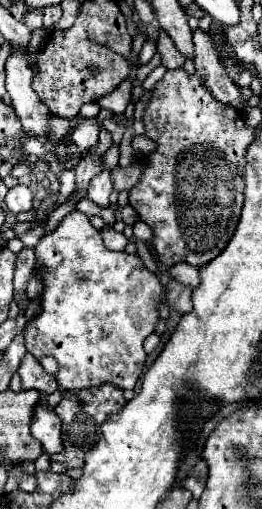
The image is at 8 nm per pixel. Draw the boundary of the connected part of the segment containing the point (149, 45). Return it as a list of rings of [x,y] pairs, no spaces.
[[[147,38],[147,40],[145,40],[145,44],[143,44],[143,48],[141,48],[141,52],[139,52],[139,64],[147,64],[147,62],[153,58],[155,50],[157,50],[155,40]]]

